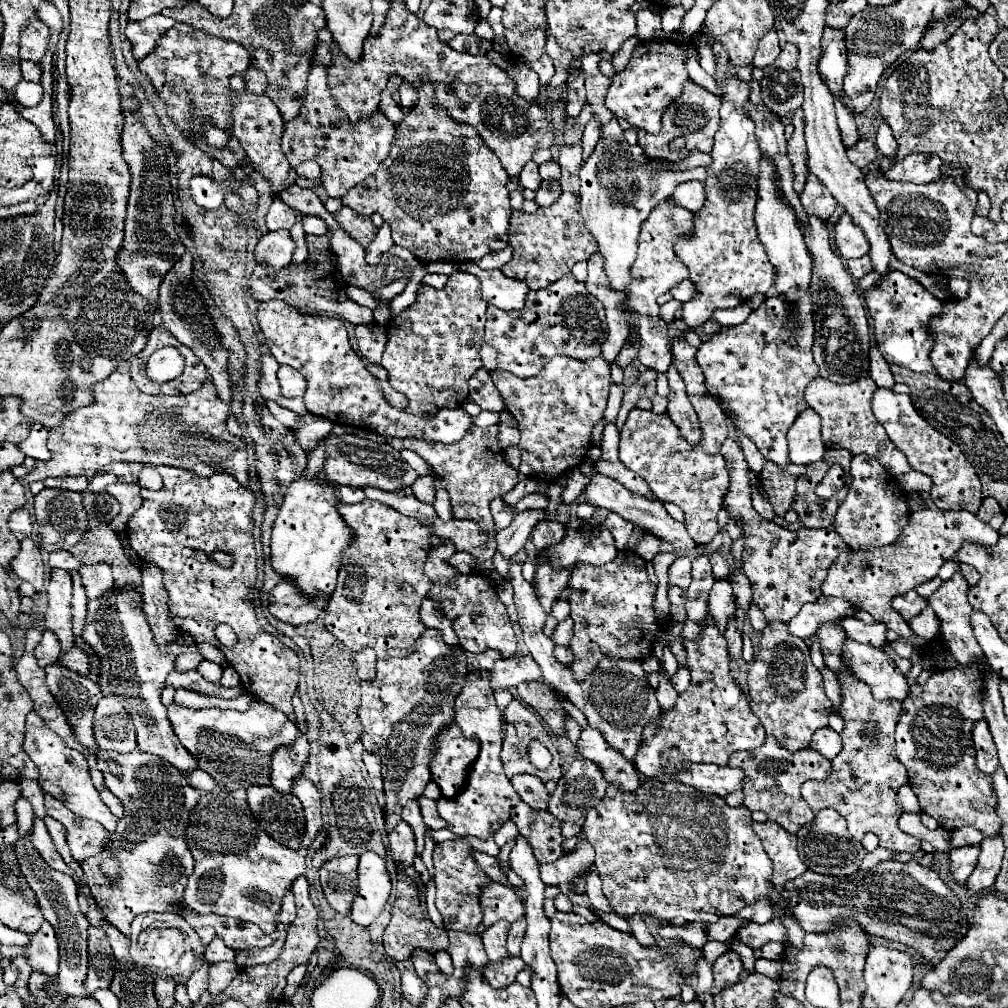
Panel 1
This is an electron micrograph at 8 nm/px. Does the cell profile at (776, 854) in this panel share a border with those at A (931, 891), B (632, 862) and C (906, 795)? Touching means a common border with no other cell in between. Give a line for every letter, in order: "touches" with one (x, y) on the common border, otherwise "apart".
A: touches (798, 876)
B: touches (766, 853)
C: apart

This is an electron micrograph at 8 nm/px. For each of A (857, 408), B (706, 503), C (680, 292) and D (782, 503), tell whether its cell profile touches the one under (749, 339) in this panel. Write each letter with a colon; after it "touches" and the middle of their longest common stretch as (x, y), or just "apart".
A: touches (805, 389)
B: touches (702, 373)
C: apart
D: touches (777, 463)

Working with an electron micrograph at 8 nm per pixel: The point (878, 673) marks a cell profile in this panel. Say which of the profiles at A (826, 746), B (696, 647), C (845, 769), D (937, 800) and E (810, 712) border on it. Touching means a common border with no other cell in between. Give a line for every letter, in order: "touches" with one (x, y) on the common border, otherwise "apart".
A: apart
B: apart
C: touches (863, 680)
D: touches (908, 694)
E: apart

